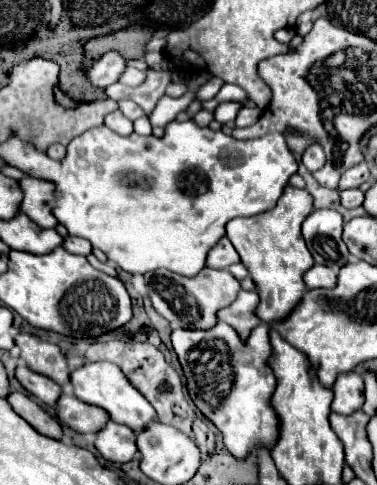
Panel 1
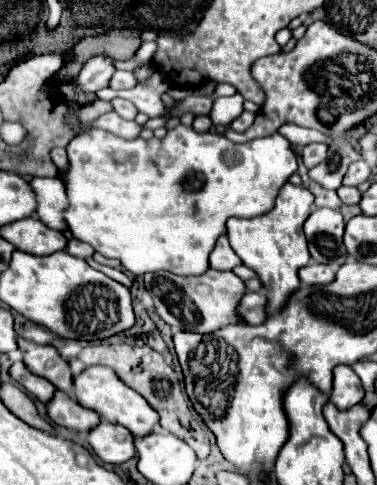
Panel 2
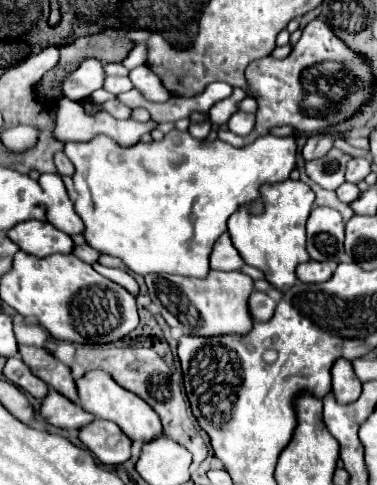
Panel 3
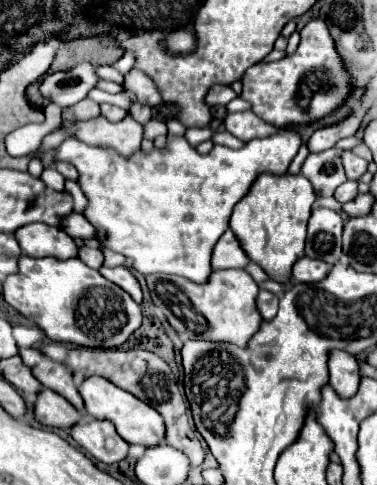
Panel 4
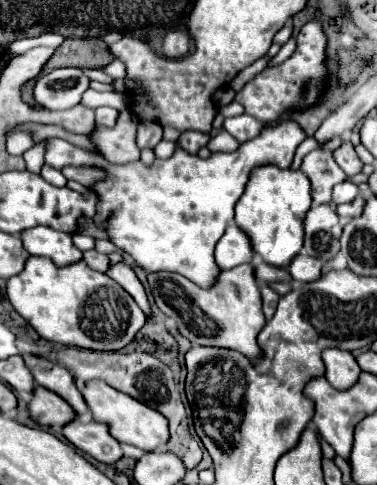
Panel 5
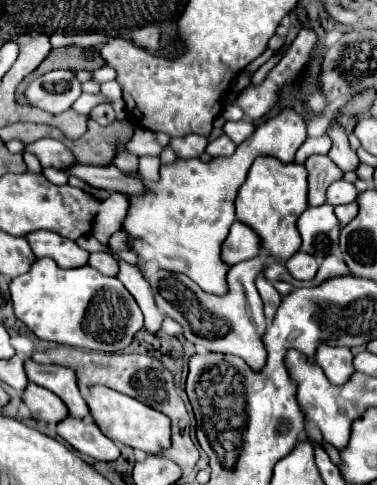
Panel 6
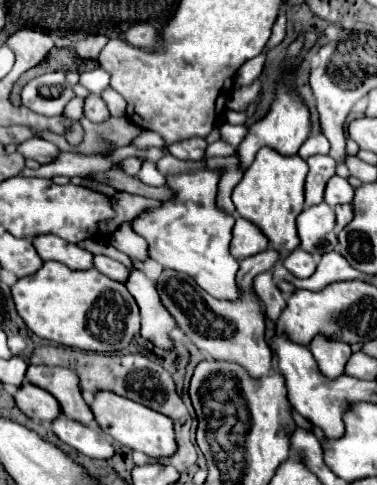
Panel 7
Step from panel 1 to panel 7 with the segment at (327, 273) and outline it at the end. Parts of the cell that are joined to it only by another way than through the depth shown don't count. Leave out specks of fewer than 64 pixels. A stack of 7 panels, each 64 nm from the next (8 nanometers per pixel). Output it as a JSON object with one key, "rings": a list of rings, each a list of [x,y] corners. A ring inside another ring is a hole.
{"rings":[[[296,248],[284,258],[284,266],[296,276],[296,278],[308,278],[316,272],[316,260],[312,254],[304,252],[302,248]]]}

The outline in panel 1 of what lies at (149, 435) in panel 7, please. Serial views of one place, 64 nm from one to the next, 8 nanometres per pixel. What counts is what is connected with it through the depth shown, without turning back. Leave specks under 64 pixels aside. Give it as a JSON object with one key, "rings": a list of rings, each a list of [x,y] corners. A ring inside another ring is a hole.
{"rings":[[[88,362],[88,364],[76,368],[70,374],[70,382],[72,382],[76,398],[80,398],[82,402],[88,402],[88,404],[104,408],[114,422],[126,424],[132,430],[146,428],[156,416],[156,412],[150,406],[150,402],[130,384],[130,380],[124,376],[124,372],[112,362]]]}

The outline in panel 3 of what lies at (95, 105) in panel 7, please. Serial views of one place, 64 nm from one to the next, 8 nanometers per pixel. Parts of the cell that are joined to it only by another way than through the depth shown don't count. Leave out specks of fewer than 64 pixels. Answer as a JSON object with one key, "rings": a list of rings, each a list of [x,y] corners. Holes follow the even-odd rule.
{"rings":[[[108,100],[104,104],[104,110],[110,112],[112,116],[116,116],[116,118],[130,118],[130,114],[132,114],[132,110],[124,102],[120,102],[120,100]]]}

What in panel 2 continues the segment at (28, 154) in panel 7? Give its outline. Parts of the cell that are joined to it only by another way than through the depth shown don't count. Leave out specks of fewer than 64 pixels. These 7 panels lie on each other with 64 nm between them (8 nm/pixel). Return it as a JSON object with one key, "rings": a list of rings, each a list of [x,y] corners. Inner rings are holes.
{"rings":[[[178,124],[172,130],[166,132],[166,136],[162,140],[152,138],[152,140],[142,140],[142,138],[134,138],[134,140],[124,140],[120,136],[112,136],[110,132],[104,130],[88,130],[80,136],[76,136],[74,140],[70,140],[68,144],[68,170],[60,174],[60,180],[66,186],[66,194],[68,194],[68,208],[66,208],[66,224],[68,230],[72,232],[74,238],[88,242],[96,252],[108,256],[108,258],[116,258],[120,260],[120,264],[132,272],[132,274],[146,274],[146,272],[158,272],[158,270],[168,270],[172,274],[180,274],[180,276],[200,276],[202,272],[208,270],[208,256],[216,244],[216,240],[220,238],[220,234],[224,234],[226,230],[226,220],[232,216],[240,216],[240,218],[254,218],[260,216],[264,212],[270,212],[274,208],[274,200],[278,196],[278,190],[288,182],[288,178],[296,172],[298,164],[296,164],[296,154],[290,150],[290,142],[282,136],[282,134],[272,134],[272,136],[264,136],[264,138],[256,138],[250,140],[246,144],[234,144],[230,142],[226,136],[222,134],[212,134],[212,132],[194,132],[192,126],[184,126]]]}

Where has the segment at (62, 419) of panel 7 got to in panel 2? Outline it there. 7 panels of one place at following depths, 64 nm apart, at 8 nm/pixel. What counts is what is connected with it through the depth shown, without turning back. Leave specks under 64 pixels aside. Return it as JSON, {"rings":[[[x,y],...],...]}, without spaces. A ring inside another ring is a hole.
{"rings":[[[106,420],[90,430],[88,442],[94,448],[96,456],[108,464],[128,462],[136,454],[132,432],[120,424],[110,424]]]}

